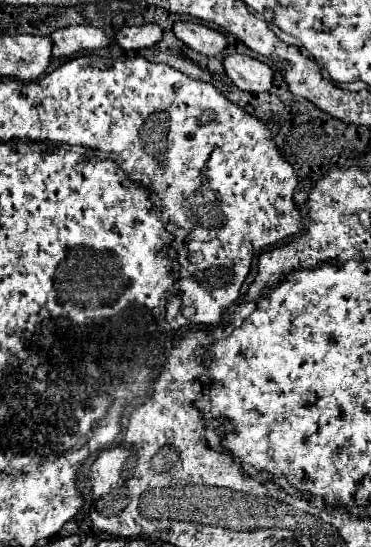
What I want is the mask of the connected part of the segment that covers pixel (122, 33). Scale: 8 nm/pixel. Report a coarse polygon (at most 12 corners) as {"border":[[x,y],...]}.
{"border":[[154,24],[124,26],[114,40],[124,50],[154,46],[162,30]]}

